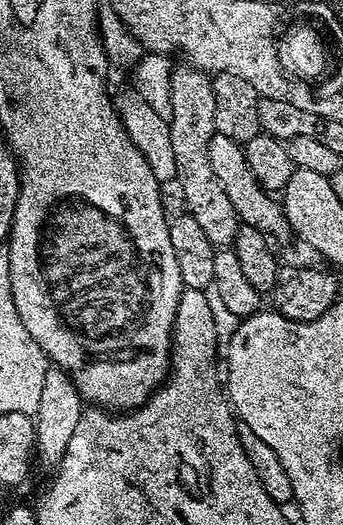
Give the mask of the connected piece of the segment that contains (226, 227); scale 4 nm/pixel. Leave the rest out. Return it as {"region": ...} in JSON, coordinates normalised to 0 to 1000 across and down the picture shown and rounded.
{"region":[[[554,122],[513,124],[499,135],[499,223],[493,227],[493,267],[504,272],[504,299],[516,312],[516,356],[534,368],[542,406],[586,427],[598,450],[633,472],[673,472],[703,429],[691,396],[656,366],[644,343],[621,330],[609,305],[609,274],[633,251],[627,246],[621,149],[601,133]]]}

